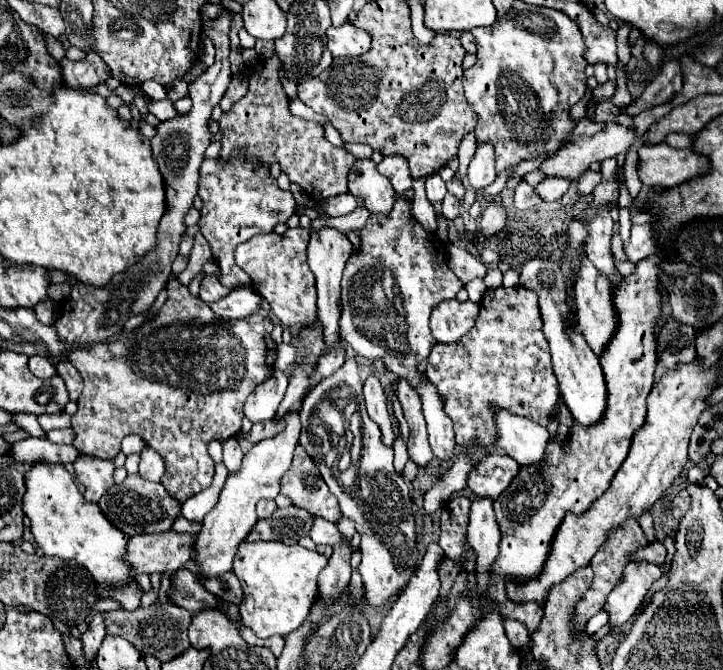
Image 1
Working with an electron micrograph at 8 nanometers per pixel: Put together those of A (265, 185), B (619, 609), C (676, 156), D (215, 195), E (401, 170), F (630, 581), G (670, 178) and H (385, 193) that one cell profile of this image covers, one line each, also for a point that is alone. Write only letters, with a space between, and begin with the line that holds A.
A D
B F
C G
E
H

